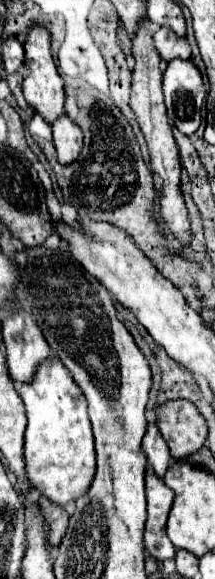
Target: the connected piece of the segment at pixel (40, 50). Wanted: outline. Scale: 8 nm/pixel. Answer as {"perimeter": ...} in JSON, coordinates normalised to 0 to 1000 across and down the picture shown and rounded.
{"perimeter":[[[158,45],[130,55],[130,69],[112,76],[121,86],[121,131],[112,131],[112,169],[121,176],[205,204],[214,214],[242,214],[279,197],[298,197],[298,152],[288,152],[288,135],[260,121],[260,111],[233,93],[233,59],[195,45]]]}

